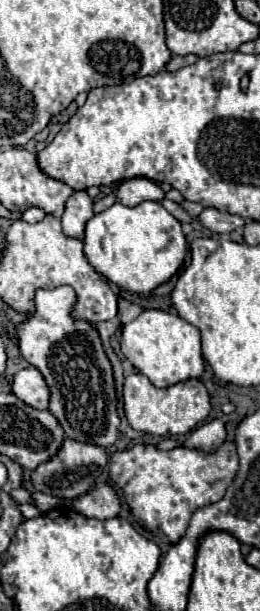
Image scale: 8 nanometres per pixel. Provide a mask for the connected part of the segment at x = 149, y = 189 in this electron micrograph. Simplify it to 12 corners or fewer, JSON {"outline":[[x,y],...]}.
{"outline":[[146,178],[118,186],[116,198],[124,206],[146,200],[162,202],[164,190]]}

